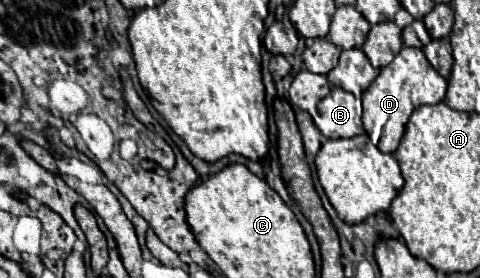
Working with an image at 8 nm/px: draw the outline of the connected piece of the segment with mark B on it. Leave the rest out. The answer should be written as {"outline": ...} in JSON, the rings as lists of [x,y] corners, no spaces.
{"outline":[[[331,87],[331,93],[319,101],[313,121],[327,139],[365,135],[362,123],[362,95],[355,97],[341,87]]]}

